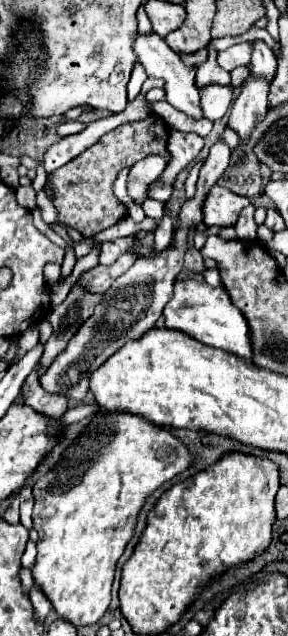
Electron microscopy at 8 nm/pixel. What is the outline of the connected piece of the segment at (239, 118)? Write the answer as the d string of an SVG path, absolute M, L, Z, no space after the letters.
M249 74L241 86L241 94L231 106L231 118L229 128L235 130L241 138L241 146L237 146L231 154L231 162L235 162L241 156L241 148L251 136L251 130L257 122L261 122L267 114L267 94L269 94L269 82L265 78L253 78Z

